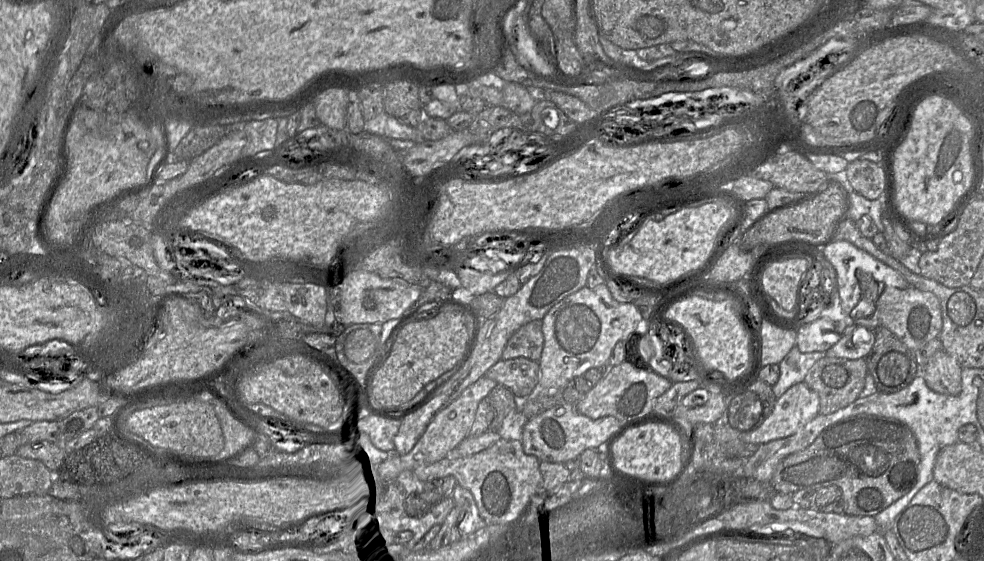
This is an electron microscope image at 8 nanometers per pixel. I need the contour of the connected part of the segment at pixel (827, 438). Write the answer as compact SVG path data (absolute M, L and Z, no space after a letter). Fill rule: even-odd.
M858 414L828 426L808 447L782 459L771 478L772 493L835 485L841 489L845 514L874 517L913 488L919 464L917 439L908 425L895 418Z

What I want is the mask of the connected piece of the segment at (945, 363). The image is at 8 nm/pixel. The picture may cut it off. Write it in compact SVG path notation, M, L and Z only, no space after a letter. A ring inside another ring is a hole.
M943 348L936 351L921 368L921 375L927 386L938 393L958 395L961 392L962 367Z

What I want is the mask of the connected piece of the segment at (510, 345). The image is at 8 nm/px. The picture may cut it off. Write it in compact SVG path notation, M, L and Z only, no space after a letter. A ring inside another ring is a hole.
M534 320L520 327L508 340L501 359L524 357L538 362L544 343L541 326L541 320Z

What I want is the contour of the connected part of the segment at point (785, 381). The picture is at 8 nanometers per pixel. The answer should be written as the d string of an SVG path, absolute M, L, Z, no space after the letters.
M796 345L793 346L779 363L779 379L772 385L776 399L792 385L803 382L807 372L814 363L825 356L825 352L802 353Z

